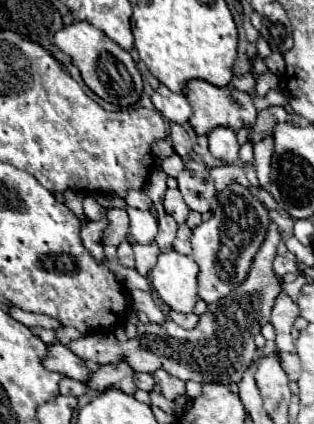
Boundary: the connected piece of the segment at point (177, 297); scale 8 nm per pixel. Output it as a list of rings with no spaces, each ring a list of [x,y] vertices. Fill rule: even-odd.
[[[167,251],[159,255],[157,265],[151,269],[151,283],[161,301],[175,311],[191,313],[197,295],[197,273],[199,267],[189,255],[181,255],[177,251]]]

